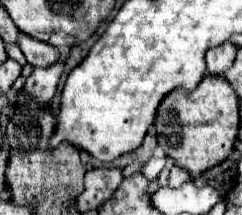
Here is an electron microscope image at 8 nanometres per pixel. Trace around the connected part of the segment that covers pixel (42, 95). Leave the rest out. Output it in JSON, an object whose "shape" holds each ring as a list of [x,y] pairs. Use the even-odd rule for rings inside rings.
{"shape":[[[63,59],[51,67],[35,67],[33,73],[25,79],[25,91],[29,97],[35,97],[39,105],[47,105],[57,91],[57,83],[63,73]]]}

